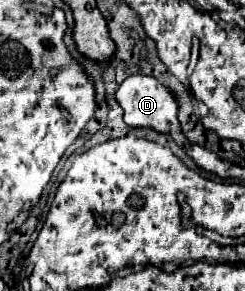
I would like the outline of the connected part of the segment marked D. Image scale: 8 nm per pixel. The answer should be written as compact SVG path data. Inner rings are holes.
M147 75L127 77L117 89L117 103L123 107L125 123L129 127L149 127L157 133L171 135L181 147L187 145L187 139L181 133L181 125L177 121L177 101L173 93L169 93L169 89L165 89L159 81L155 81L155 77L147 77Z

